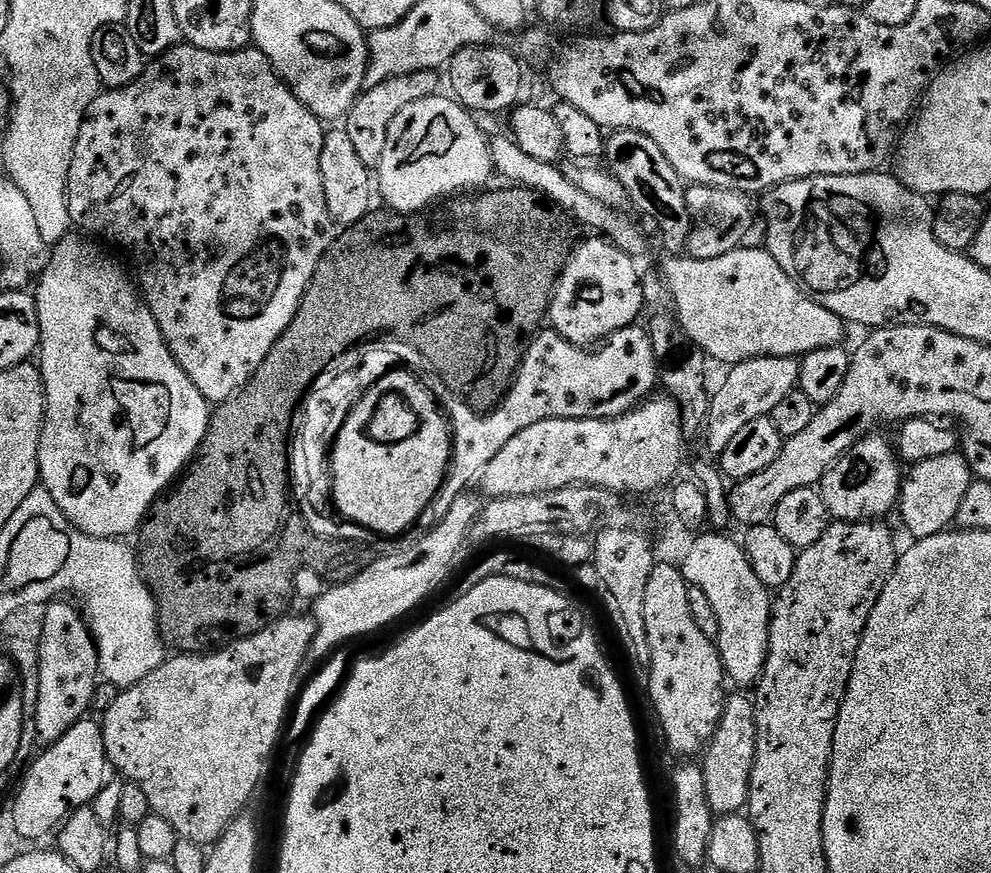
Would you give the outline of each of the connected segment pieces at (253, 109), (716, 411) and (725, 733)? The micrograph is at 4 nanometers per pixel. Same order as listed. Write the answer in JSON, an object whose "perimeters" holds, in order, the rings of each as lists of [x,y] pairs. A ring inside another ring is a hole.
{"perimeters":[[[[181,42],[163,56],[155,57],[136,81],[124,88],[101,91],[84,115],[68,175],[68,205],[73,225],[81,233],[101,236],[117,244],[128,255],[129,262],[136,267],[135,279],[142,299],[154,314],[173,358],[178,366],[182,366],[190,382],[198,386],[205,400],[213,405],[241,392],[246,382],[254,378],[258,366],[268,360],[274,342],[284,336],[286,326],[290,326],[306,295],[318,262],[333,247],[332,235],[338,232],[338,225],[330,214],[330,206],[326,204],[320,169],[325,135],[322,121],[288,89],[280,75],[272,69],[272,63],[255,46],[244,48],[241,52],[211,52]]],[[[763,356],[733,364],[727,369],[720,389],[710,396],[710,410],[702,433],[713,454],[726,450],[726,445],[749,422],[763,416],[771,417],[774,406],[786,398],[786,394],[797,391],[800,382],[800,360],[790,356]]],[[[729,695],[724,702],[722,716],[708,747],[702,753],[702,767],[706,782],[706,802],[717,817],[735,816],[748,807],[750,774],[754,770],[756,753],[756,705],[744,696]]]]}

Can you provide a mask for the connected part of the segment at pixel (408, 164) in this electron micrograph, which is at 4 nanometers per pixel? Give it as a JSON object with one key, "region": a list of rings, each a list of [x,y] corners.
{"region":[[[448,94],[427,96],[401,110],[390,122],[382,162],[374,170],[379,199],[381,196],[393,212],[420,214],[443,196],[467,188],[483,189],[483,184],[494,176],[492,149],[489,137],[484,137],[475,119],[479,120]]]}

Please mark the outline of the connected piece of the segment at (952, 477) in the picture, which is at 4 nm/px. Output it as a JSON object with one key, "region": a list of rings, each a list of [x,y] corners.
{"region":[[[959,451],[942,454],[938,458],[926,458],[926,462],[911,465],[900,485],[900,498],[898,501],[900,520],[904,523],[905,530],[912,535],[911,539],[913,541],[925,540],[939,532],[949,531],[953,527],[956,518],[958,502],[962,498],[962,494],[966,494],[966,490],[970,490],[973,479],[974,477],[969,472],[968,466],[964,463]]]}

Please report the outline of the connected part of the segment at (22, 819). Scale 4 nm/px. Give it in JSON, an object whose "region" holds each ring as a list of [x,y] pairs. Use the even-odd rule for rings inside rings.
{"region":[[[92,718],[80,720],[62,738],[43,750],[25,771],[22,786],[10,804],[15,826],[21,836],[31,842],[37,842],[51,831],[53,833],[69,813],[91,805],[108,782],[106,772],[110,770],[103,727]]]}

